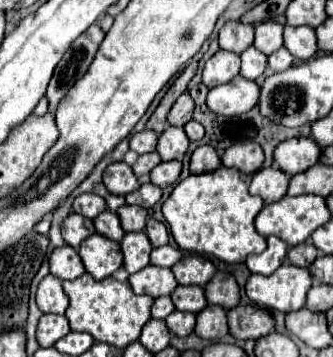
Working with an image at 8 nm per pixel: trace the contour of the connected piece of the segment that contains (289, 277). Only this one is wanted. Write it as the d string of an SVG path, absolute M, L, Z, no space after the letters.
M285 263L269 277L253 273L247 281L245 293L255 305L289 313L305 307L305 297L311 285L307 269Z

